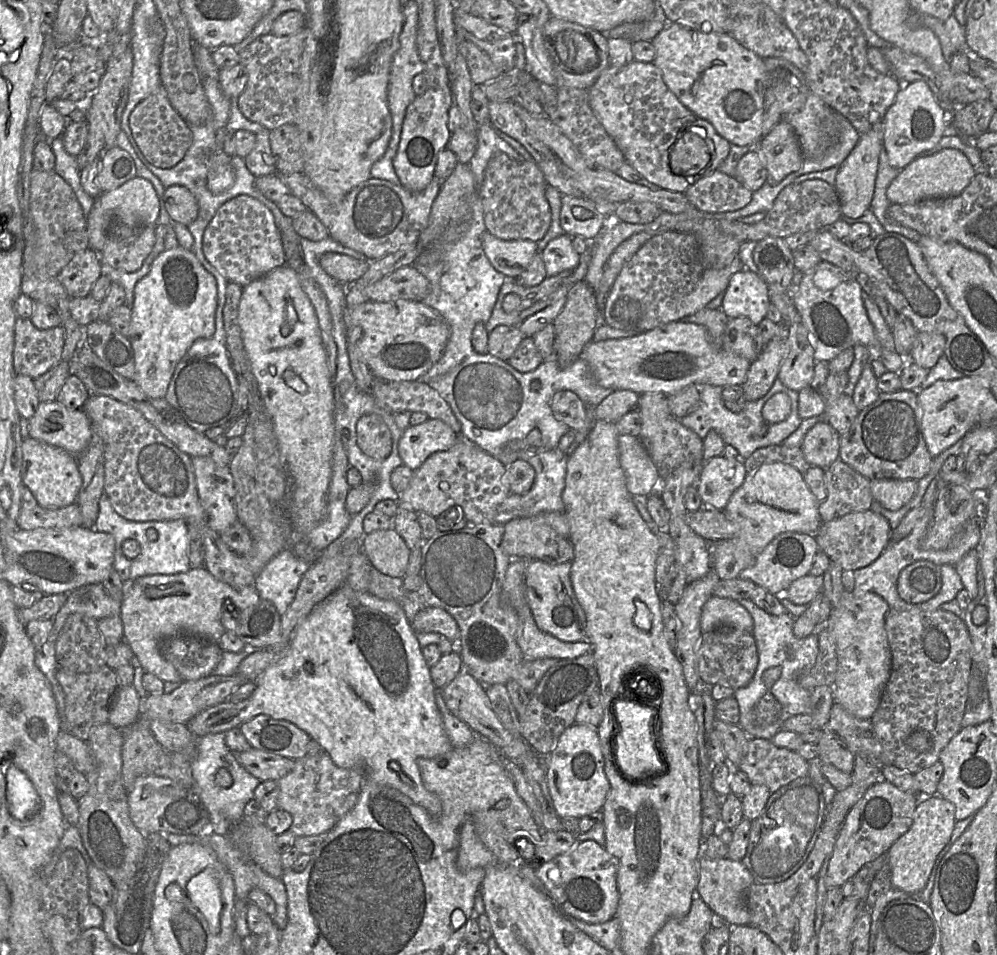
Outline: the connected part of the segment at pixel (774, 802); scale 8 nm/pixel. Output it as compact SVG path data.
M809 775L797 778L771 793L761 815L751 822L747 852L741 860L755 883L775 884L791 877L811 853L825 815L822 787Z

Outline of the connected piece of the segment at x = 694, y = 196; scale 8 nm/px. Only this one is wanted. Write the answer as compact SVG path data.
M716 170L691 185L685 195L700 211L722 213L745 207L751 201L753 192L736 177Z

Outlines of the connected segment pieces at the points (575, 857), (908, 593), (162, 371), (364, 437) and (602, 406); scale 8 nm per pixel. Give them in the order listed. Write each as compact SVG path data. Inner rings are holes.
M593 840L576 841L566 853L535 867L541 887L565 914L590 924L604 923L617 911L619 859Z
M919 560L900 572L897 592L906 603L919 605L937 595L941 584L941 567L927 560Z
M179 245L163 251L154 260L150 272L135 286L128 336L134 352L134 382L146 395L151 398L165 397L174 370L191 345L197 339L210 338L213 335L216 309L216 279L203 267L192 250Z
M378 414L362 415L356 425L357 444L368 457L383 461L391 452L391 431Z
M627 389L614 390L593 409L593 417L616 422L627 412L637 409L639 394Z

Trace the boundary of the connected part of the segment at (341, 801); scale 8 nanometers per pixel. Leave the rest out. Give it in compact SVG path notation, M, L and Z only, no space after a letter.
M327 753L306 755L295 760L293 769L278 781L278 809L292 817L289 828L296 837L315 836L329 832L356 805L364 774L358 769L337 767Z

